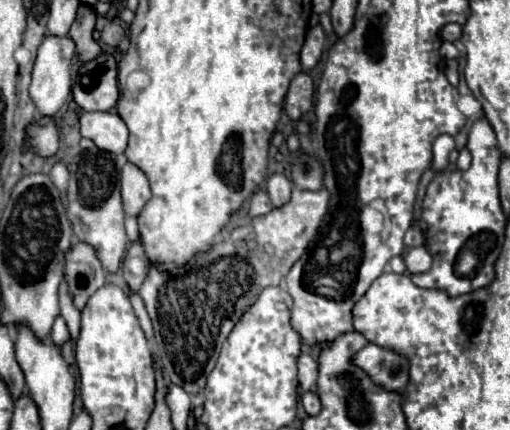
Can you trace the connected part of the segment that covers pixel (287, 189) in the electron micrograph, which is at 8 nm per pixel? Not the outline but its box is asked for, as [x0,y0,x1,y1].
[267,174,291,206]

